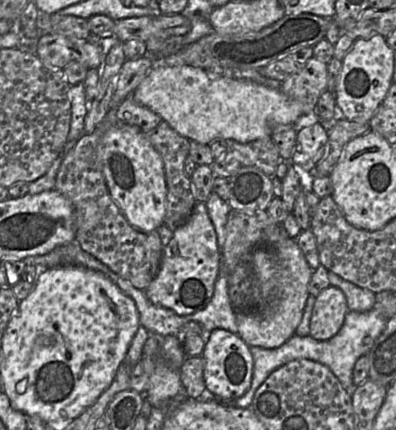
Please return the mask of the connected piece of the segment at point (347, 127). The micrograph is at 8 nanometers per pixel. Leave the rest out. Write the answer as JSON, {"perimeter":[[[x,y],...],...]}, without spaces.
{"perimeter":[[[340,114],[337,119],[327,125],[328,142],[324,159],[309,173],[313,176],[330,176],[335,165],[340,160],[347,143],[368,131],[369,122],[354,122],[347,120]]]}

